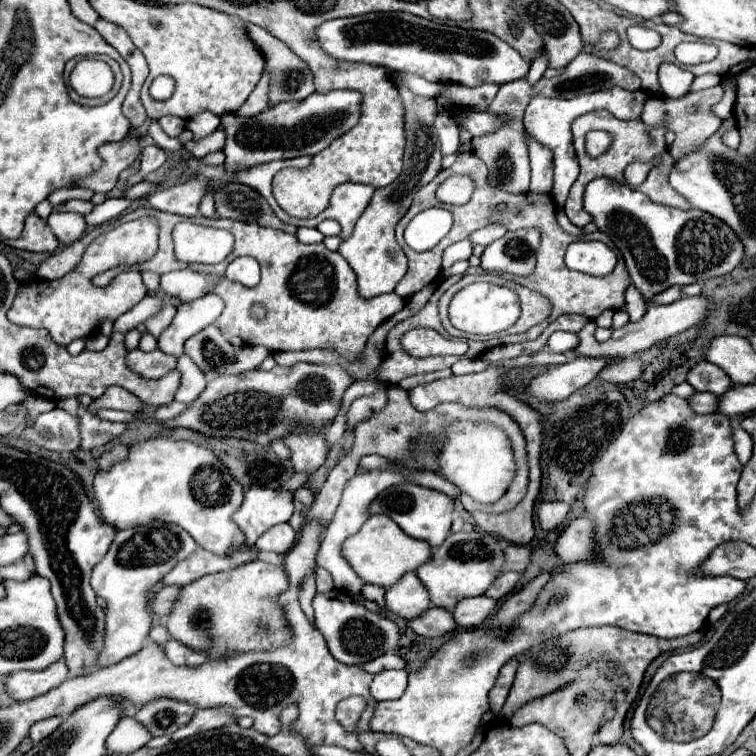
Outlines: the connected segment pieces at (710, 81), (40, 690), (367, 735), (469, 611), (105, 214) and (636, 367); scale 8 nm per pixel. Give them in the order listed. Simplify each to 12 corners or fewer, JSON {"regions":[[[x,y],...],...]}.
{"regions":[[[714,74],[694,78],[692,92],[710,88],[722,82]],[[64,660],[38,672],[14,672],[6,690],[30,700],[68,678]],[[362,732],[358,740],[368,754],[376,752],[376,742],[388,738],[384,732]],[[464,598],[452,610],[458,626],[478,628],[498,600]],[[108,198],[88,216],[88,226],[100,226],[120,216],[134,200]],[[638,356],[616,360],[600,372],[610,384],[626,384],[642,376]]]}

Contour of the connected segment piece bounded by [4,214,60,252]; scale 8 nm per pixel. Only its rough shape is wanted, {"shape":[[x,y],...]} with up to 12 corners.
{"shape":[[30,214],[12,248],[54,252],[60,242],[46,220]]}

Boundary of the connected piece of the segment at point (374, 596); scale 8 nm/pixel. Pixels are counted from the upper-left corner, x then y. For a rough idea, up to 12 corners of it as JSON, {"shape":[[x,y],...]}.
{"shape":[[366,584],[362,596],[384,608],[384,588]]}

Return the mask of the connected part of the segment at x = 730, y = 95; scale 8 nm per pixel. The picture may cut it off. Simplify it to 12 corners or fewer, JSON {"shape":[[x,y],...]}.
{"shape":[[724,88],[724,98],[712,112],[724,120],[730,118],[736,94]]}

